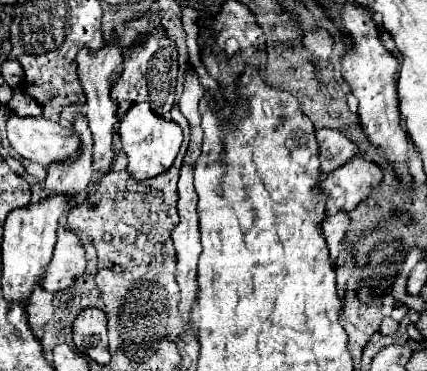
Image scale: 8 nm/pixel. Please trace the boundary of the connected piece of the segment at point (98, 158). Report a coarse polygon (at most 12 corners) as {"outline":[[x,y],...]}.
{"outline":[[117,41],[77,55],[93,169],[113,167],[119,125],[111,89],[121,77]]}

